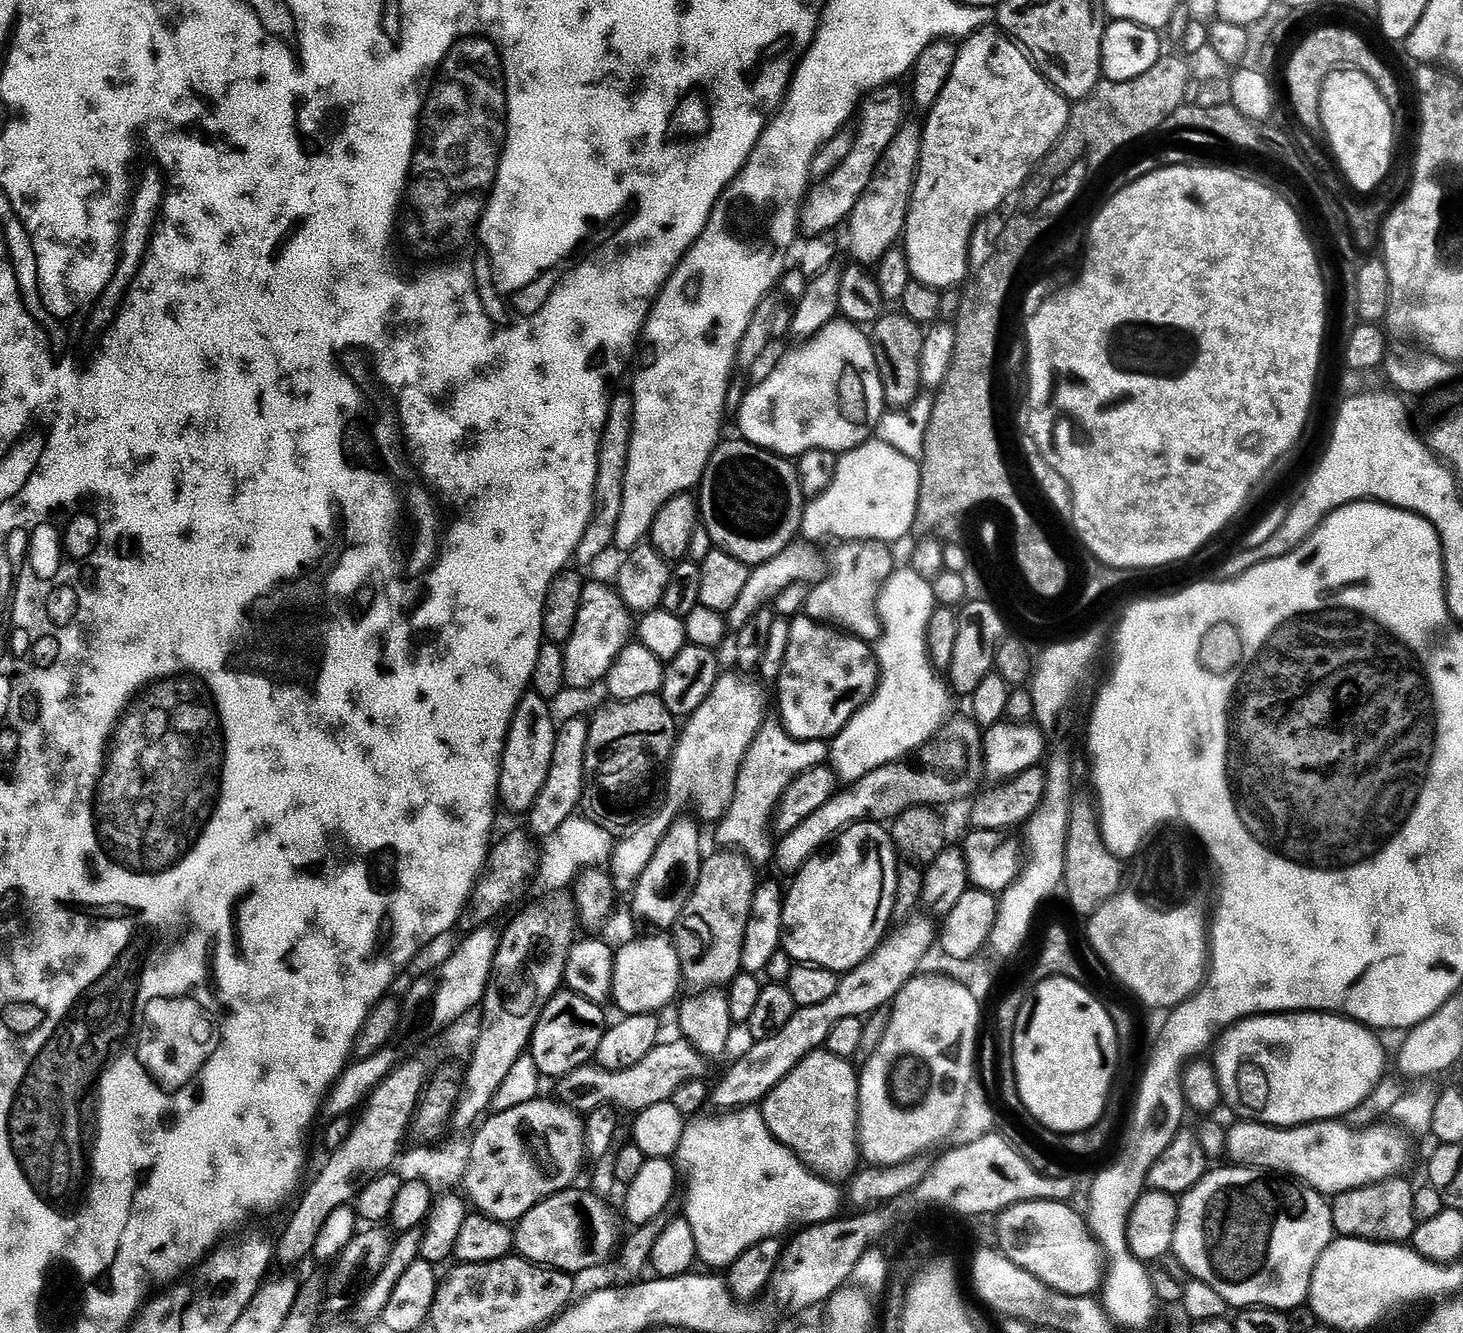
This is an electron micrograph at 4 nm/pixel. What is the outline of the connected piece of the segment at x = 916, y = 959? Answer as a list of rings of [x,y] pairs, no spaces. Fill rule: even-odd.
[[[914,916],[897,929],[891,929],[867,959],[841,977],[838,990],[830,998],[814,1006],[797,1007],[778,1034],[755,1041],[746,1056],[713,1089],[713,1105],[716,1104],[720,1110],[735,1110],[761,1103],[794,1066],[827,1043],[834,1022],[848,1017],[864,1018],[882,1006],[887,1007],[919,973],[919,966],[931,944],[935,943],[937,932],[937,925],[934,926],[922,916]]]

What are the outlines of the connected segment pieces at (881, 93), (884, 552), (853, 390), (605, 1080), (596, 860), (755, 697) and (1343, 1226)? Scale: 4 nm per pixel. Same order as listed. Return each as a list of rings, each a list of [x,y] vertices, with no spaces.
[[[885,86],[876,89],[863,101],[862,107],[858,112],[858,121],[860,120],[860,133],[855,133],[855,144],[850,150],[850,154],[846,156],[846,160],[842,162],[836,170],[830,175],[817,179],[815,183],[809,187],[804,203],[800,205],[800,227],[798,229],[801,237],[821,236],[827,232],[836,232],[837,229],[847,221],[848,215],[854,210],[854,206],[858,206],[858,198],[862,198],[862,194],[866,194],[866,186],[870,186],[870,182],[876,173],[878,162],[882,158],[882,154],[886,154],[886,150],[890,146],[890,142],[894,140],[894,134],[900,129],[900,125],[905,123],[904,116],[904,100],[906,104],[906,96],[896,89],[896,86]]]
[[[880,540],[844,542],[837,548],[840,549],[836,552],[836,569],[828,577],[825,575],[819,582],[811,585],[803,611],[811,620],[839,628],[860,640],[875,642],[880,639],[882,631],[878,614],[880,591],[894,571],[893,549]]]
[[[835,318],[824,329],[813,336],[797,343],[797,348],[792,348],[776,364],[776,369],[765,378],[761,384],[756,384],[744,396],[744,401],[740,404],[740,432],[739,435],[745,440],[749,440],[754,446],[765,448],[767,452],[777,452],[785,458],[798,458],[803,452],[810,450],[830,450],[837,454],[843,454],[862,446],[867,440],[873,439],[876,434],[876,427],[879,420],[886,413],[884,403],[884,391],[882,390],[882,378],[876,365],[876,355],[872,349],[872,342],[867,331],[861,330],[855,323],[851,323],[844,318]]]
[[[685,1038],[677,1039],[669,1044],[656,1044],[654,1050],[650,1050],[650,1054],[646,1054],[646,1058],[638,1062],[638,1066],[630,1066],[621,1072],[611,1072],[599,1066],[585,1066],[566,1074],[559,1081],[559,1099],[579,1114],[587,1114],[606,1105],[612,1105],[618,1110],[630,1108],[630,1112],[635,1114],[643,1108],[671,1100],[678,1086],[691,1080],[699,1080],[705,1075],[706,1057],[690,1041]]]
[[[575,814],[562,822],[554,834],[545,837],[540,848],[538,870],[533,881],[535,891],[538,890],[544,896],[552,896],[566,887],[573,885],[576,877],[585,868],[603,867],[611,859],[616,845],[616,838],[613,831],[602,828],[593,820],[582,814]]]
[[[720,675],[706,702],[698,706],[693,716],[687,717],[685,724],[688,725],[685,728],[683,725],[679,733],[671,762],[671,767],[680,771],[681,778],[688,780],[689,790],[700,796],[701,821],[719,822],[728,811],[742,762],[766,719],[761,685],[751,684],[750,679],[735,675]]]
[[[1389,1178],[1331,1197],[1332,1226],[1337,1237],[1345,1240],[1369,1240],[1375,1244],[1404,1244],[1411,1241],[1418,1221],[1414,1214],[1416,1188],[1408,1180]]]

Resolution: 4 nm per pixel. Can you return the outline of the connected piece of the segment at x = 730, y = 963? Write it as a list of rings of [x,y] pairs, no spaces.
[[[737,849],[718,851],[705,859],[698,886],[674,932],[681,975],[700,990],[731,983],[740,974],[746,925],[758,889],[755,865],[744,853]]]

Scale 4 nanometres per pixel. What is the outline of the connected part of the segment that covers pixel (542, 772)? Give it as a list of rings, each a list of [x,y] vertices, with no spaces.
[[[525,692],[516,708],[512,725],[508,731],[508,741],[504,743],[504,757],[500,759],[499,803],[512,812],[531,813],[542,786],[546,786],[546,774],[554,758],[558,720],[552,717],[553,705],[543,700],[537,692]]]

